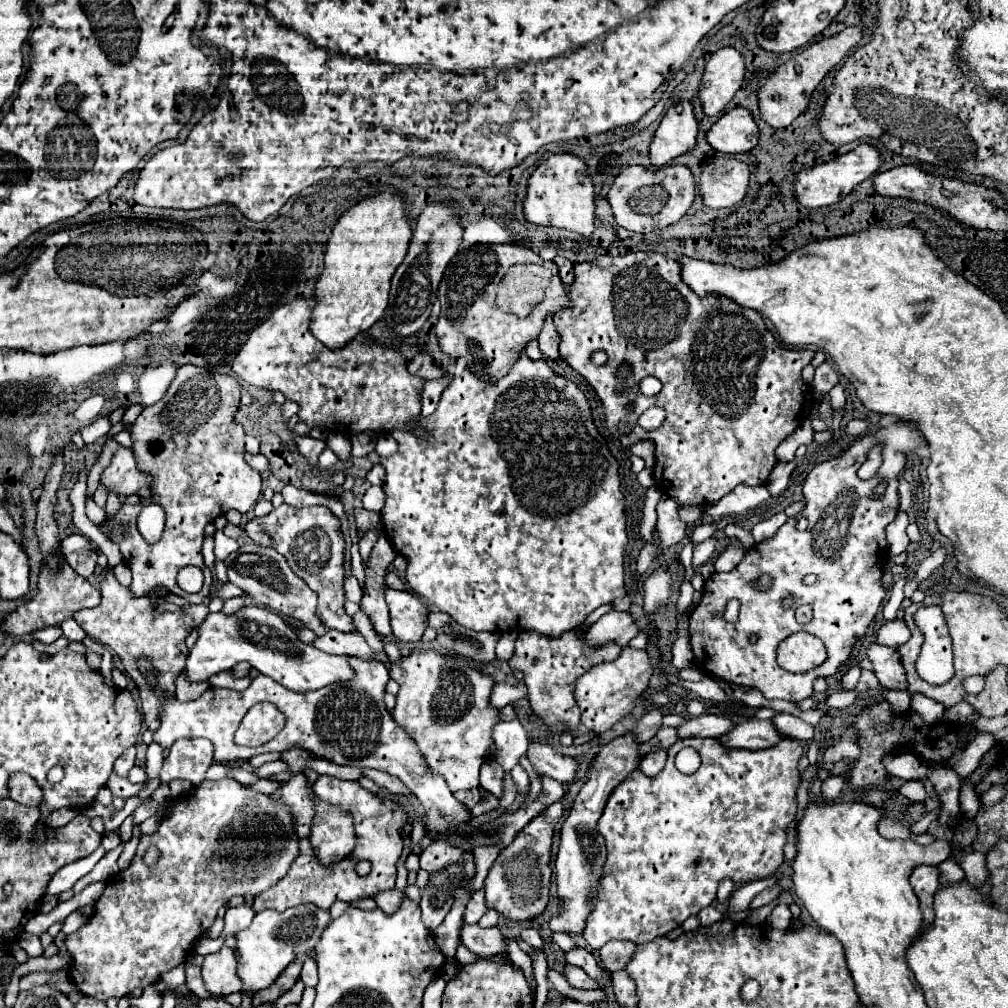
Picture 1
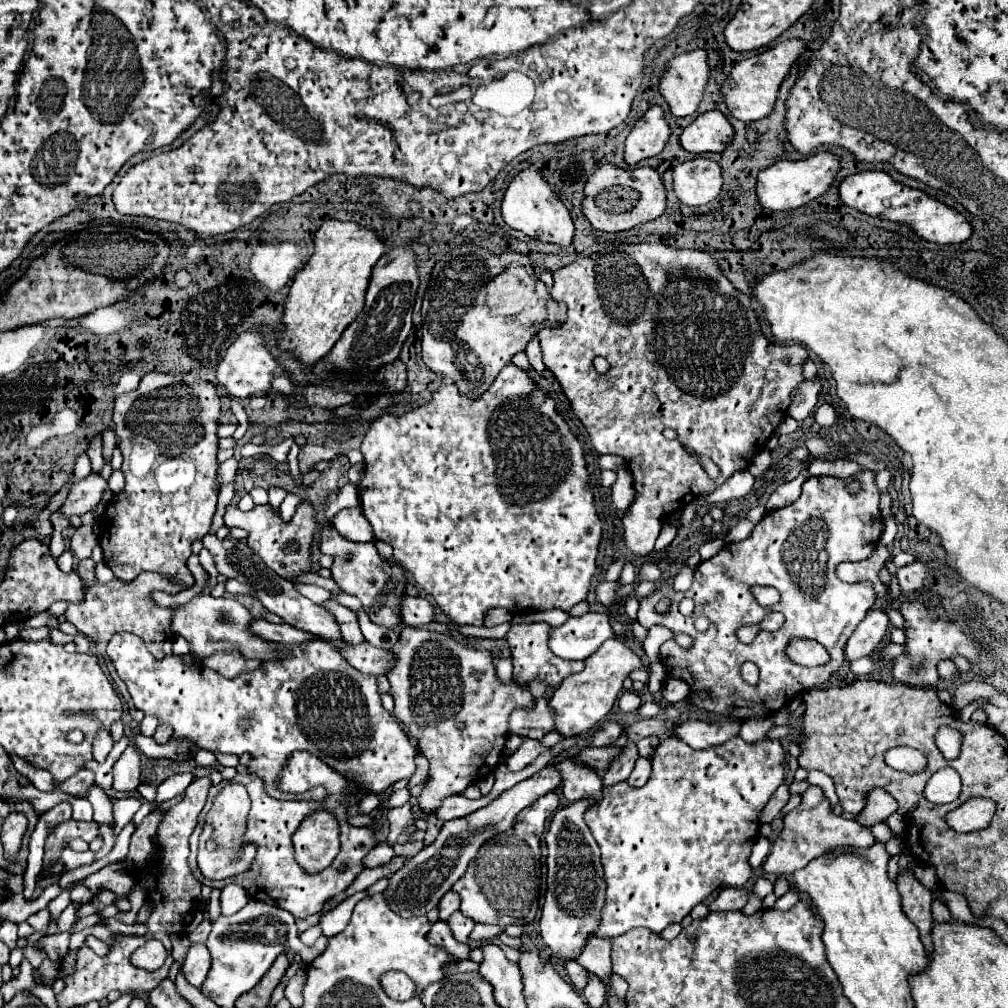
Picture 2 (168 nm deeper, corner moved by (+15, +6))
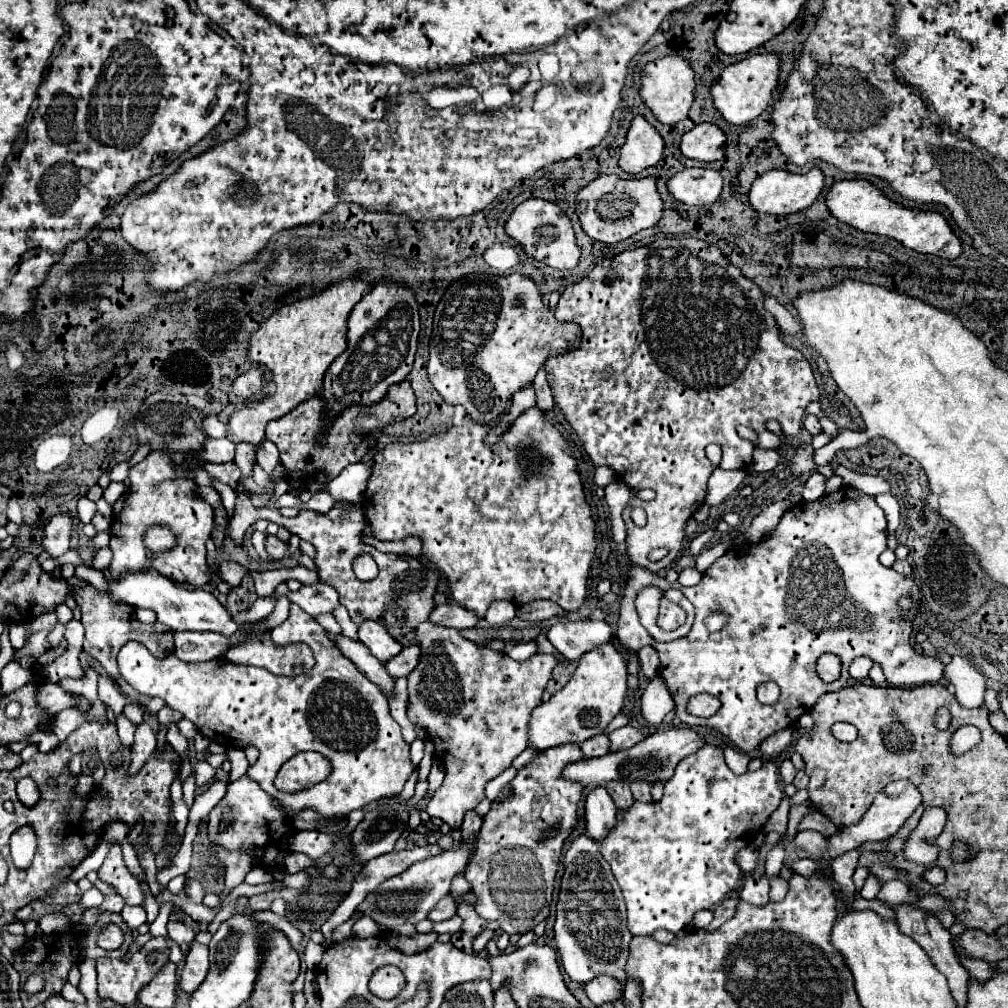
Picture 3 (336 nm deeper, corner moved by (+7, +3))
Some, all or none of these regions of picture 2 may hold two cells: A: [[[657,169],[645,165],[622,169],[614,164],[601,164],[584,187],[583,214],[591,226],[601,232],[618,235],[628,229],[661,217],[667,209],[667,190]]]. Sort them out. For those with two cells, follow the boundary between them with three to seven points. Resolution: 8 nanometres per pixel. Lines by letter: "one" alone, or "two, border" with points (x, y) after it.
A: one

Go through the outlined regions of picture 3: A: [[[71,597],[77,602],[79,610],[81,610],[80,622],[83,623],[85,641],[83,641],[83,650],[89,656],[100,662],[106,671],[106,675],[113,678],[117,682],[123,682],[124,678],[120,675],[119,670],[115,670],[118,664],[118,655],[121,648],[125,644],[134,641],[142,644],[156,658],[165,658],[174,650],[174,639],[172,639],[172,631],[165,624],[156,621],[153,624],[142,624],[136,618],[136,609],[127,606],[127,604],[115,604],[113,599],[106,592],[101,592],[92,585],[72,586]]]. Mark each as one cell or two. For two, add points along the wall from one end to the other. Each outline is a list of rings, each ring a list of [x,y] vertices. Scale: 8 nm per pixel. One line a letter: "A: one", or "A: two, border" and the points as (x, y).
A: one

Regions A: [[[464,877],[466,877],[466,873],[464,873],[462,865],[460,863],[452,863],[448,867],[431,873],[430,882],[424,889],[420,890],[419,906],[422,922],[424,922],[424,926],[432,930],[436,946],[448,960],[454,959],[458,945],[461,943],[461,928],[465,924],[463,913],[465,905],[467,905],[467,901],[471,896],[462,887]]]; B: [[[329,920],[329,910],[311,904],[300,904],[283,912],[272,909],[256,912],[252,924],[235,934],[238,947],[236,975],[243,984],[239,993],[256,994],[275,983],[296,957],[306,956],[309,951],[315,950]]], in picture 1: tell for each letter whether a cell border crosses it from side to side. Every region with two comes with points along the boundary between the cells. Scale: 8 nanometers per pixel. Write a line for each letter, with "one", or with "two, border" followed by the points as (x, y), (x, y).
A: two, border (461, 887), (455, 891), (454, 901), (448, 912), (440, 924), (432, 931)
B: one

